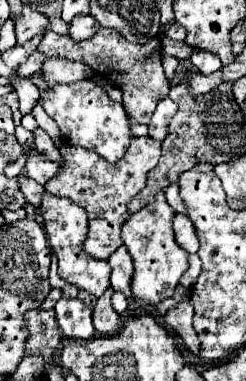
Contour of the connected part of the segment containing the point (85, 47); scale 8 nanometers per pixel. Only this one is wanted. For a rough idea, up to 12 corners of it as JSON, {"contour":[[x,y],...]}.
{"contour":[[100,29],[74,43],[48,31],[46,57],[76,59],[122,91],[144,125],[170,91],[162,47]]}

